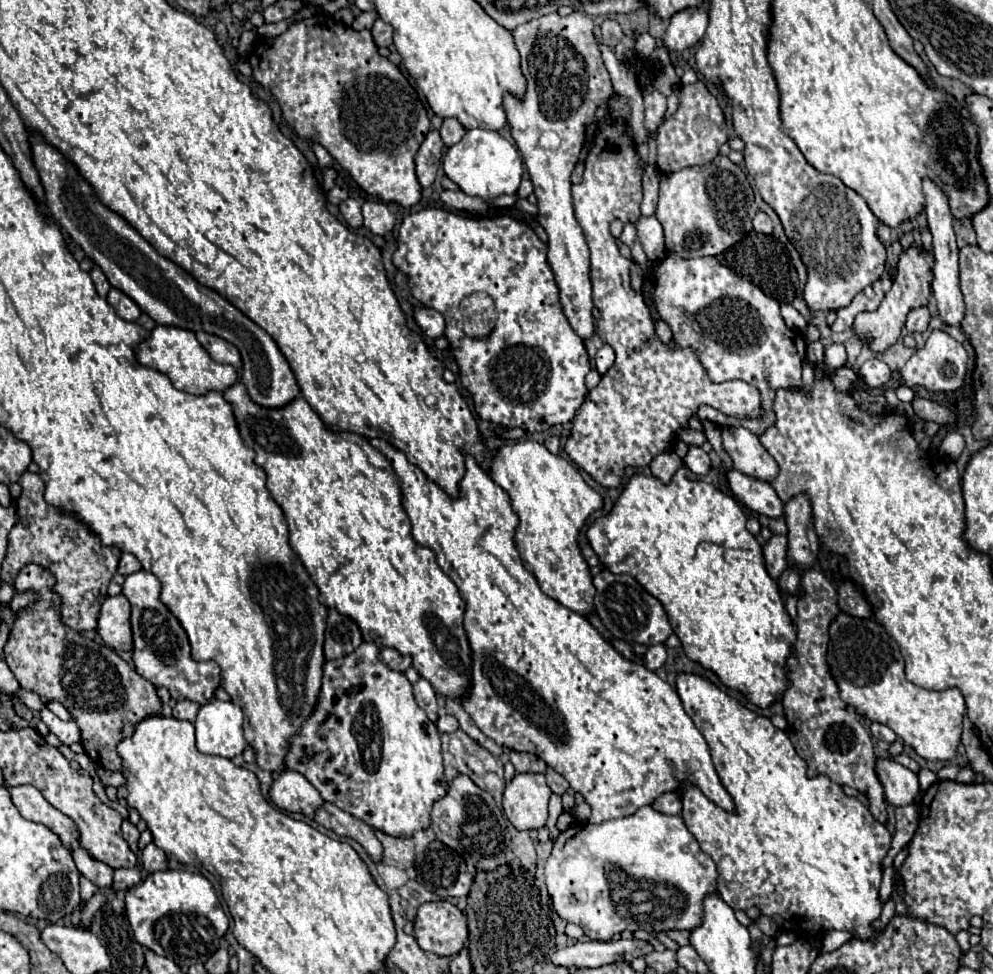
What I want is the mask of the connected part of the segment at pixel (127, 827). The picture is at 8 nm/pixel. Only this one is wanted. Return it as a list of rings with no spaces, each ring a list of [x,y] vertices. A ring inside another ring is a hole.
[[[124,820],[124,824],[122,824],[122,836],[124,836],[124,840],[128,842],[130,850],[132,850],[132,852],[138,852],[138,836],[140,836],[140,832],[138,832],[136,826],[130,824],[128,820]]]

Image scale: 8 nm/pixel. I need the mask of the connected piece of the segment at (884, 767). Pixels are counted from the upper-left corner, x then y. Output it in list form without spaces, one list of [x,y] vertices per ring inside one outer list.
[[[876,758],[876,774],[884,786],[884,798],[892,806],[912,804],[920,792],[918,776],[906,766],[894,762],[892,758]]]

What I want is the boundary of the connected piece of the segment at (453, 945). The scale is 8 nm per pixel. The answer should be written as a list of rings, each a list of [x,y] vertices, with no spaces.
[[[426,902],[414,920],[418,946],[436,956],[456,956],[468,942],[466,916],[452,902]]]

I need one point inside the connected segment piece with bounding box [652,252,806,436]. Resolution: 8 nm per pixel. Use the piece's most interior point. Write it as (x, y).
(737, 331)

